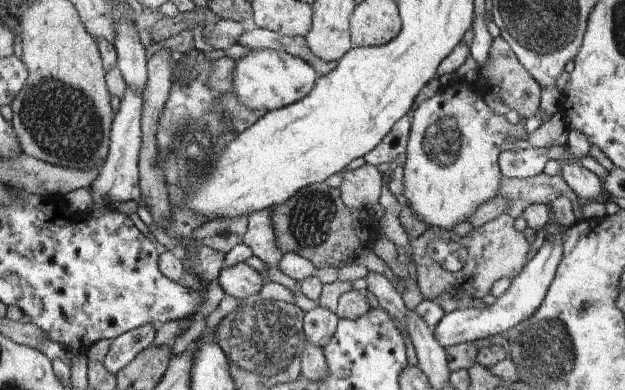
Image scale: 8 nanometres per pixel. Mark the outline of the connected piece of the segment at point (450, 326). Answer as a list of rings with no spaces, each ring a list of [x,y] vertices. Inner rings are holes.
[[[567,197],[555,199],[550,202],[550,208],[555,215],[556,232],[551,234],[553,238],[545,240],[541,248],[537,251],[531,261],[526,262],[519,276],[511,279],[511,285],[501,297],[496,298],[491,305],[481,306],[481,308],[463,308],[463,310],[454,310],[445,313],[441,320],[433,327],[433,334],[437,337],[439,344],[446,349],[459,343],[473,342],[479,338],[495,336],[495,334],[505,335],[507,331],[520,322],[525,322],[533,314],[549,290],[549,285],[553,278],[559,263],[562,259],[562,242],[565,240],[565,233],[571,224],[577,222],[573,214],[571,200]]]

